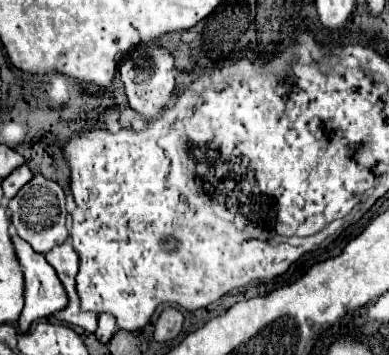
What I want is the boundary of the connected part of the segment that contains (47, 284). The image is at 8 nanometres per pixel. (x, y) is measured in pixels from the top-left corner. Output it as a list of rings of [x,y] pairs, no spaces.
[[[12,235],[12,243],[14,243],[14,249],[16,249],[16,257],[18,257],[18,263],[24,271],[24,309],[20,313],[20,319],[18,319],[18,327],[22,333],[28,331],[28,327],[32,325],[32,321],[36,319],[42,319],[42,317],[48,317],[52,315],[54,311],[60,311],[66,303],[68,303],[68,297],[66,297],[66,291],[54,271],[54,267],[44,259],[44,255],[36,253],[24,239],[20,239],[18,235]]]

